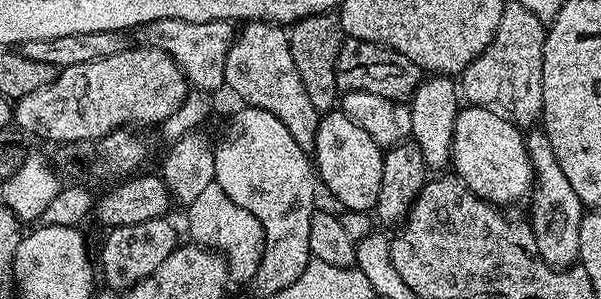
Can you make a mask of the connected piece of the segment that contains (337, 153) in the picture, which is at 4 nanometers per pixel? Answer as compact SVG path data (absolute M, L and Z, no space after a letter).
M333 108L321 115L318 120L318 127L316 128L316 132L314 133L314 148L312 151L312 162L316 167L317 177L320 179L321 185L322 182L326 185L326 190L331 194L332 197L335 198L336 201L339 202L341 209L343 211L354 211L356 213L367 213L373 211L378 204L378 197L380 196L380 180L384 176L384 164L382 163L382 156L384 150L383 147L378 146L376 144L376 140L372 140L372 136L368 136L368 132L364 132L364 128L359 128L354 121L348 120L348 116L344 116L344 112L341 108Z

